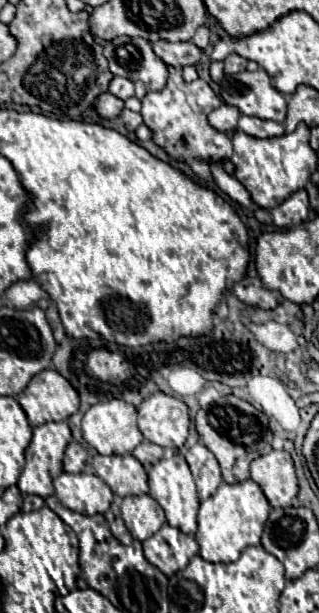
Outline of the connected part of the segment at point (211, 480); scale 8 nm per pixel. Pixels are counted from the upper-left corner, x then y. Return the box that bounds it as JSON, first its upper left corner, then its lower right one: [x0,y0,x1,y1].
[185,442,223,500]

